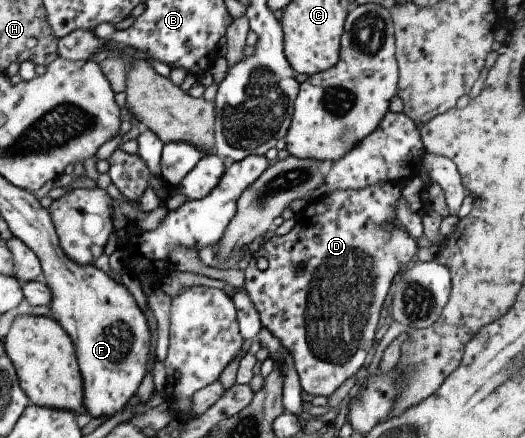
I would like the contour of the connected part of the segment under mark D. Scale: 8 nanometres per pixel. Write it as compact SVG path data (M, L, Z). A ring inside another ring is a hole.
M395 182L321 194L294 213L293 228L287 234L270 236L250 255L242 285L247 298L255 306L262 326L287 348L300 387L311 396L327 399L347 378L361 371L374 338L379 336L375 328L391 280L415 259L418 248L415 241L395 220L395 202L401 197L400 185ZM385 224L391 225L391 229L384 230ZM257 258L265 258L267 268L259 270L255 265Z

